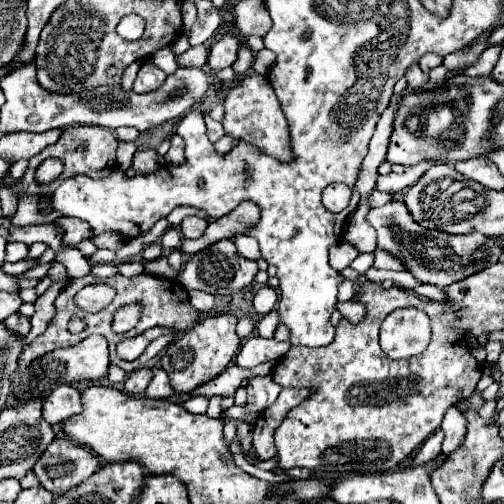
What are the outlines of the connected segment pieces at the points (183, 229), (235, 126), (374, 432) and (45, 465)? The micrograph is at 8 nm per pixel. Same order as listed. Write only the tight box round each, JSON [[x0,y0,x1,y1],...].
[[180,217,208,239],[224,73,294,163],[272,281,482,473],[34,439,98,495]]

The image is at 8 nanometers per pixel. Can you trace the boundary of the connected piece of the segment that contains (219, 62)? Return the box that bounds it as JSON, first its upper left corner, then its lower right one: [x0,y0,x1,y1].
[208,35,240,71]

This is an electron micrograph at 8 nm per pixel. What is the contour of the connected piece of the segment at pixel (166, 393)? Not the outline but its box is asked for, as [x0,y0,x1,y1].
[146,367,176,399]

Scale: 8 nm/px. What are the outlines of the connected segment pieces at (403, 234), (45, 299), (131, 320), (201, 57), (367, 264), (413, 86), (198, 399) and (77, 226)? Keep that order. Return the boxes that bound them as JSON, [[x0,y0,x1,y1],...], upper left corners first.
[[368,201,500,287],[24,283,64,345],[114,305,140,333],[176,45,206,67],[350,253,372,275],[404,65,428,91],[184,395,208,413],[54,219,94,247]]

